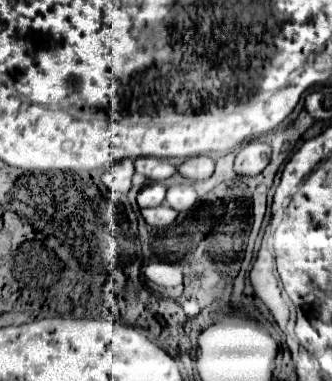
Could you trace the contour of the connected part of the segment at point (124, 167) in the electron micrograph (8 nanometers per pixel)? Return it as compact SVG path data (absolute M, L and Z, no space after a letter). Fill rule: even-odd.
M121 159L103 173L103 183L109 187L109 191L127 193L131 189L131 177L133 177L133 159Z

